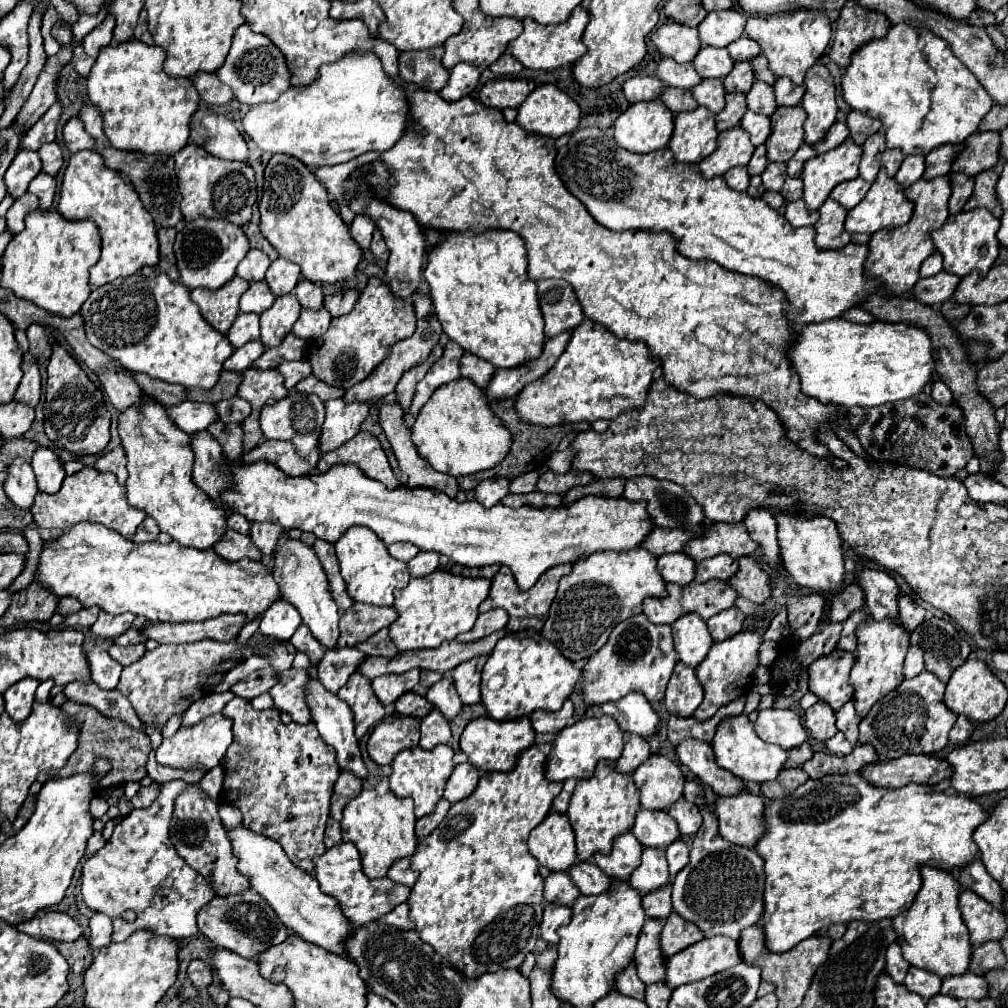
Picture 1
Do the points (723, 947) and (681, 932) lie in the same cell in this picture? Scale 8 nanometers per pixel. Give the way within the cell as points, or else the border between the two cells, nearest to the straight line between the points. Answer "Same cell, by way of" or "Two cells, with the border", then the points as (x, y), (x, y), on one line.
Two cells, with the border (667, 959), (689, 948), (692, 944), (697, 944), (705, 937)

